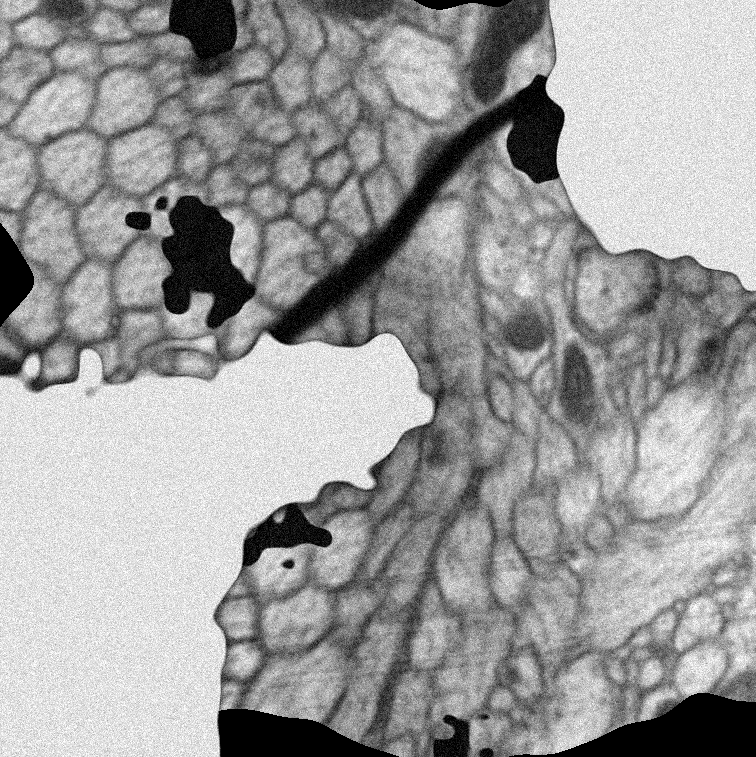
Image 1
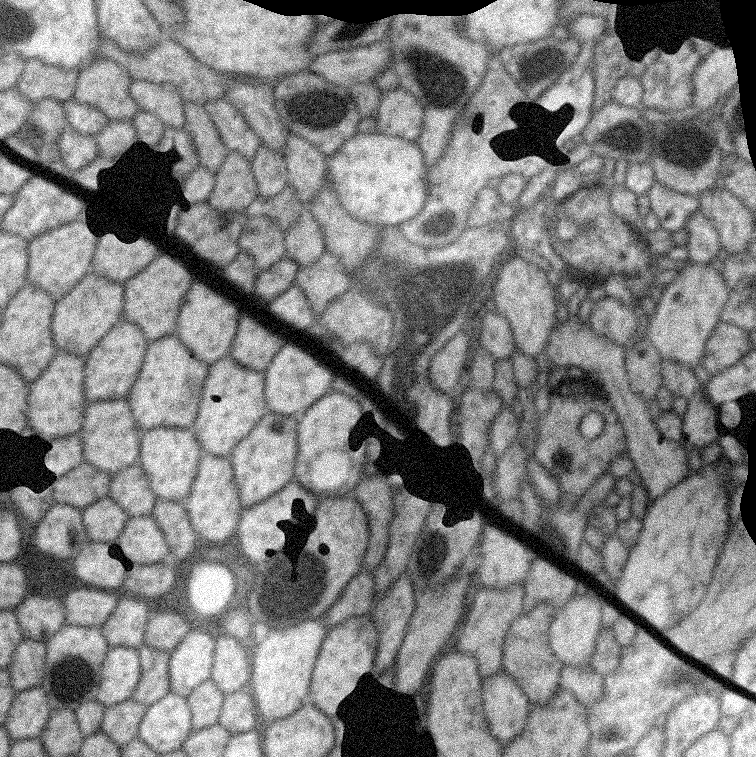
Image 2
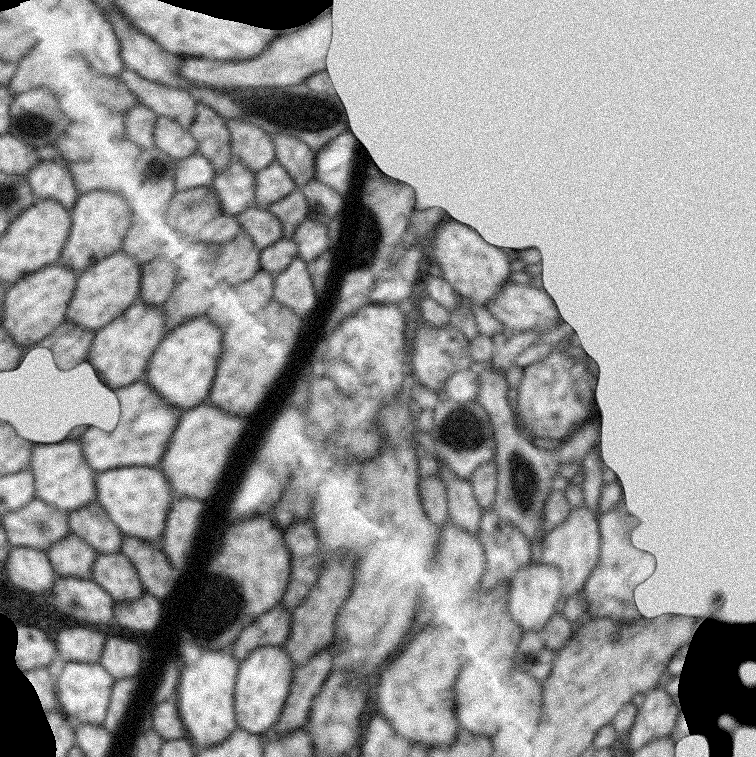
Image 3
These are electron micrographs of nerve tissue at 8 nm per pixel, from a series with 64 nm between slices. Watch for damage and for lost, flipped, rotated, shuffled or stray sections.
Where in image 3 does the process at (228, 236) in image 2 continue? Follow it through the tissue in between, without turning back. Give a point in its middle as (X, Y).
(197, 210)

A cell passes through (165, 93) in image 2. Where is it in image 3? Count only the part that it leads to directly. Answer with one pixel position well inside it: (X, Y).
(178, 105)

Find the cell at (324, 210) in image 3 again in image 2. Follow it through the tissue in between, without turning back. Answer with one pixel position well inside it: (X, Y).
(306, 172)

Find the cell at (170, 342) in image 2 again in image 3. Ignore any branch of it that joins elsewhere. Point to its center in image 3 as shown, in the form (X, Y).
(129, 430)

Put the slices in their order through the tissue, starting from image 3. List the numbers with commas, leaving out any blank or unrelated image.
3, 1, 2

